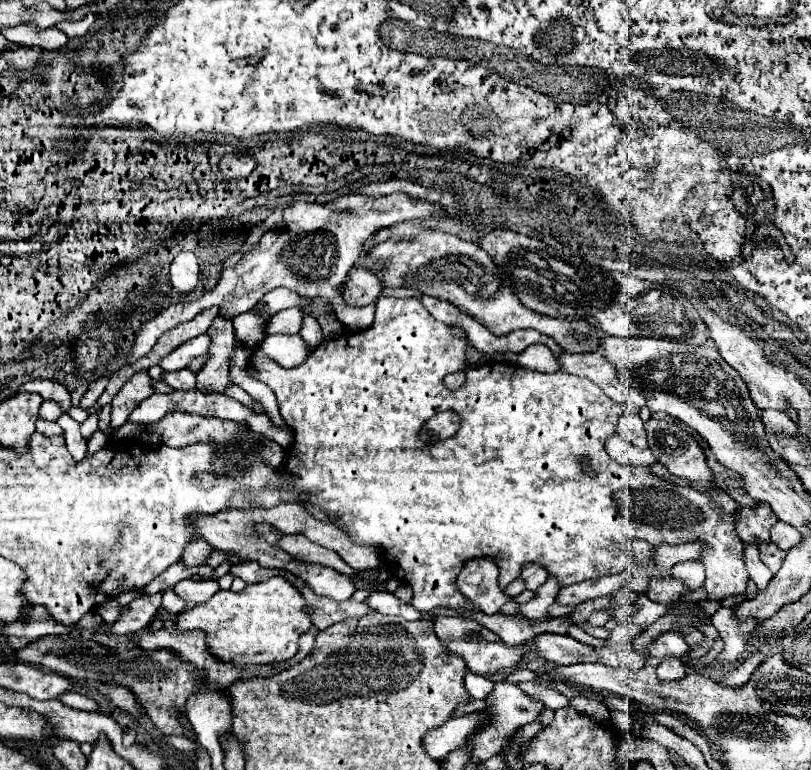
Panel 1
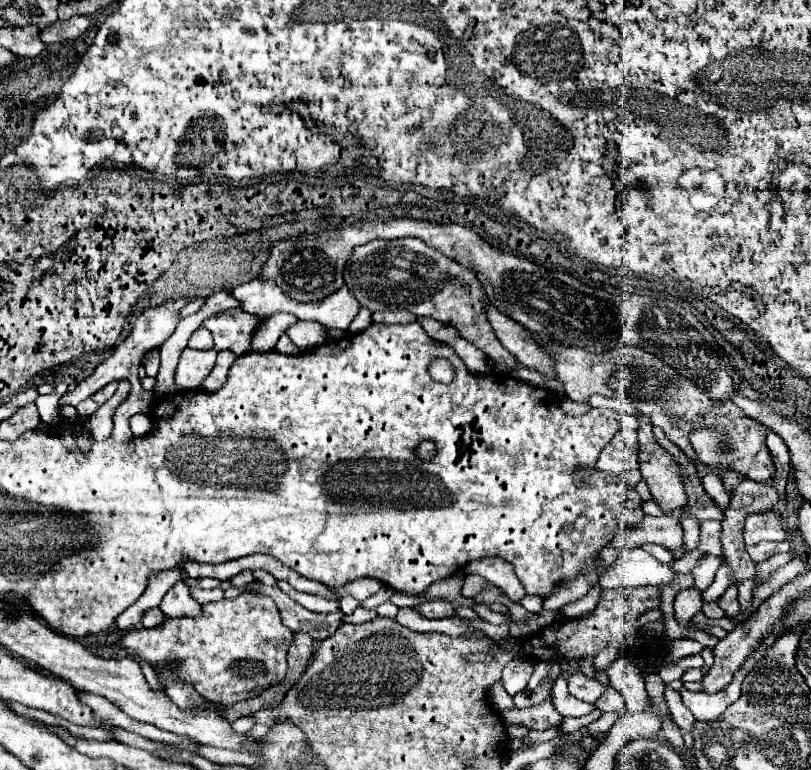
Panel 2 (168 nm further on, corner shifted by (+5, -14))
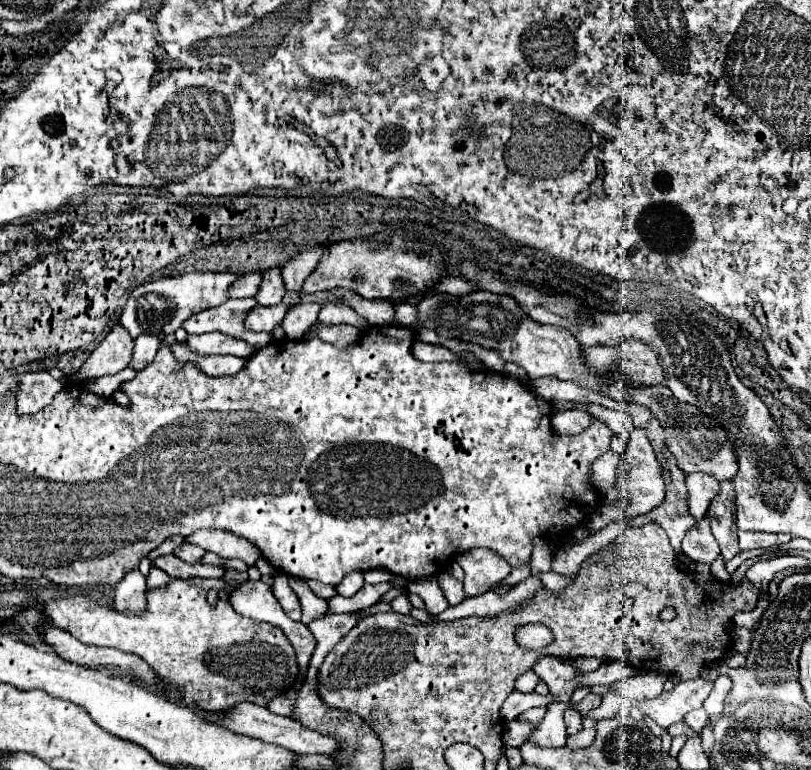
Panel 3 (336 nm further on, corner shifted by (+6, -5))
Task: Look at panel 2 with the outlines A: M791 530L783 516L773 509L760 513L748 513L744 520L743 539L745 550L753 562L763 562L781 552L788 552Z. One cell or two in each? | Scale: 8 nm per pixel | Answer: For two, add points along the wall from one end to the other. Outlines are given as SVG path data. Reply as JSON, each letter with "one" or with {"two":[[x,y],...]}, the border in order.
{"A":{"two":[[787,541],[763,540],[755,544],[745,545]]}}

